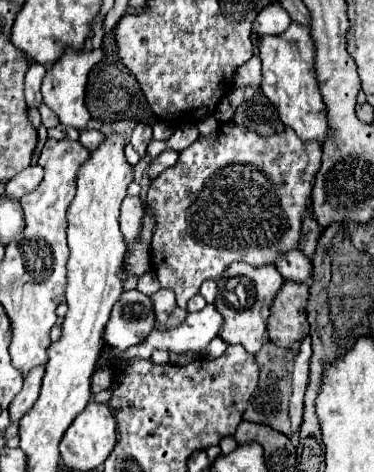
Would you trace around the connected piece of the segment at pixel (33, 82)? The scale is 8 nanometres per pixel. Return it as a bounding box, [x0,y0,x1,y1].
[26,64,46,108]

